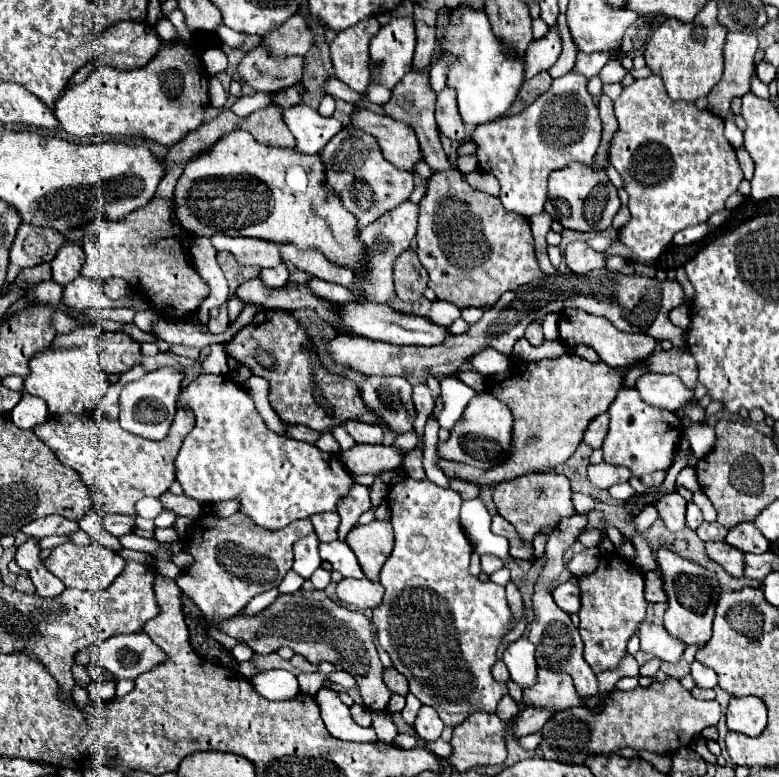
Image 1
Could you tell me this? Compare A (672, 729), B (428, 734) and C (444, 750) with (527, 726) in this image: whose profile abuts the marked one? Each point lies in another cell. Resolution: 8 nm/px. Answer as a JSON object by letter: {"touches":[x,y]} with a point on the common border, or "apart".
{"A":{"touches":[546,722]},"B":"apart","C":"apart"}

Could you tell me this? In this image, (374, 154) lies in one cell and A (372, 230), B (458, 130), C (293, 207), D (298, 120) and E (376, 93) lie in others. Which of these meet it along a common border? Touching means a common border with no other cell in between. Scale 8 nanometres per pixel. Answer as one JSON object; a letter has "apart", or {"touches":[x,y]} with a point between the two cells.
{"A":{"touches":[384,213]},"B":"apart","C":{"touches":[336,193]},"D":{"touches":[330,139]},"E":"apart"}

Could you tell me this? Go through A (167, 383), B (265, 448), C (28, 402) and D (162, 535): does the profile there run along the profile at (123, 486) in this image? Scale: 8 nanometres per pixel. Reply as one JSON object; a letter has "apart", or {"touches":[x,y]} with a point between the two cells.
{"A":{"touches":[147,438]},"B":{"touches":[184,437]},"C":{"touches":[39,424]},"D":"apart"}

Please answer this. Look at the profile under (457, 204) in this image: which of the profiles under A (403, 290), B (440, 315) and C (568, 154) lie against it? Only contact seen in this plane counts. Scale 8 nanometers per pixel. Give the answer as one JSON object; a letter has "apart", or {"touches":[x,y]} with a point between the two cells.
{"A":{"touches":[423,266]},"B":{"touches":[449,302]},"C":{"touches":[511,210]}}

